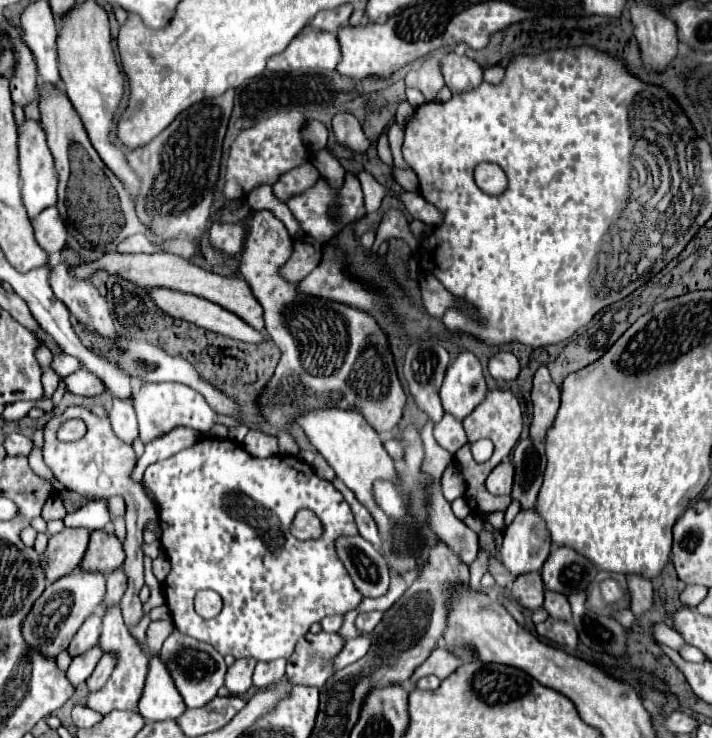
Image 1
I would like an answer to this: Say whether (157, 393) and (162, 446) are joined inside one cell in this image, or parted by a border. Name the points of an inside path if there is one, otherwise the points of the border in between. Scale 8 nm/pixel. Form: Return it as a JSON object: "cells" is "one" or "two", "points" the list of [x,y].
{"cells":"two","points":[[144,443],[152,441],[154,438],[172,431],[172,428],[180,426],[193,428],[201,435]]}

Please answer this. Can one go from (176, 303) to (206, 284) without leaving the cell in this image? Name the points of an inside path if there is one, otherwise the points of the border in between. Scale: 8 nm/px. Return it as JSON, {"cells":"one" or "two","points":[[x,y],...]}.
{"cells":"two","points":[[154,288],[169,288],[176,292],[193,294],[222,307]]}

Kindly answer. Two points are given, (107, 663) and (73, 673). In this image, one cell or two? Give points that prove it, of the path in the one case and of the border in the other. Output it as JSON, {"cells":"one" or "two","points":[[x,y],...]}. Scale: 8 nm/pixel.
{"cells":"two","points":[[84,686],[86,680],[92,675],[100,658],[105,653]]}

